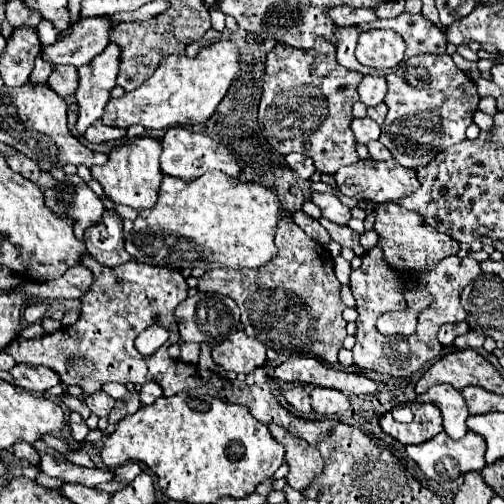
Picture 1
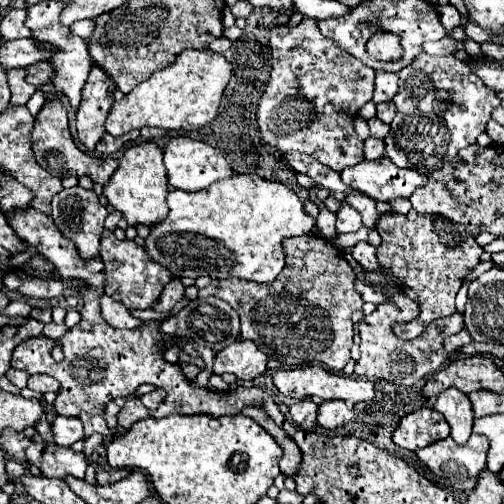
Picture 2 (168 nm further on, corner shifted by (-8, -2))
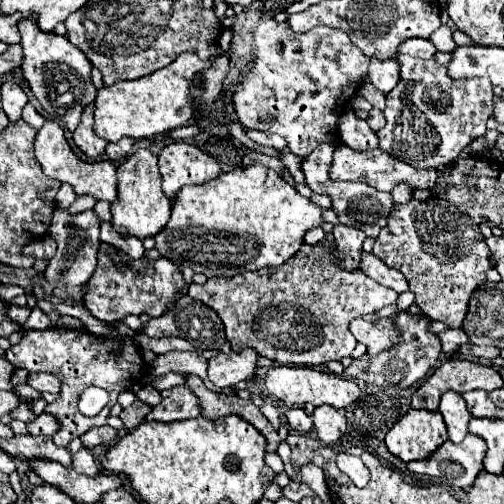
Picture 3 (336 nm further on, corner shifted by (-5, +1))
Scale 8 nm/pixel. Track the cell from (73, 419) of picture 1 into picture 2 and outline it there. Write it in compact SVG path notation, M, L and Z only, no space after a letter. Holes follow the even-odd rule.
M56 417L52 423L54 441L62 447L72 447L76 441L84 439L84 425L78 417Z

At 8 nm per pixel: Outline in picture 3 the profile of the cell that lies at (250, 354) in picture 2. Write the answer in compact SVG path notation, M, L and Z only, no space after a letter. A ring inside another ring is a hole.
M245 348L245 352L219 352L209 360L207 376L217 388L235 386L241 380L251 380L257 368L257 352Z

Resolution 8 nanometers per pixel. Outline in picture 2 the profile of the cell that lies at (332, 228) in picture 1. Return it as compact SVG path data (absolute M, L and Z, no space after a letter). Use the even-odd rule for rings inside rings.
M368 241L356 243L354 249L352 249L352 257L354 257L366 271L370 271L370 269L382 271L380 265L376 263L376 247L372 247Z

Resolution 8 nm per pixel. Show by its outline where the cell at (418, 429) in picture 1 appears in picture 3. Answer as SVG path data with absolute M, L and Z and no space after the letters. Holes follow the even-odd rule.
M409 410L385 436L389 452L403 462L429 458L445 440L447 428L441 414L425 410Z

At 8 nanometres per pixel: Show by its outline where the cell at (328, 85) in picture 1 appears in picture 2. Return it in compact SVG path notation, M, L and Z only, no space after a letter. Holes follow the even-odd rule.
M304 17L302 23L300 23L298 27L294 27L294 29L286 29L284 25L272 27L272 31L270 31L270 49L272 49L270 81L268 81L266 89L264 89L262 99L258 101L258 125L260 125L260 133L262 133L264 141L266 141L268 145L276 147L276 149L282 151L282 153L286 153L286 151L308 153L308 155L312 155L314 159L318 159L322 165L328 165L330 169L334 169L334 171L338 171L338 173L340 173L344 167L348 167L348 165L362 163L362 161L364 161L364 143L362 143L362 141L358 139L358 135L356 135L354 119L356 119L360 107L372 99L372 93L374 93L374 69L366 67L366 65L360 63L358 59L352 59L352 55L348 55L346 51L340 51L340 47L336 47L336 45L332 43L332 39L326 39L326 37L320 33L316 21L314 21L314 19L308 19L308 17Z

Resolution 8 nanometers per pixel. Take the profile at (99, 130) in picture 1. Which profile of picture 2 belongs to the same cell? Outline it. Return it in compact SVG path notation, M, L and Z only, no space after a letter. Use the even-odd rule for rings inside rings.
M132 131L124 137L112 137L110 133L106 133L96 145L96 153L98 155L112 155L112 153L120 151L128 141L136 141L136 139L138 139L138 131Z

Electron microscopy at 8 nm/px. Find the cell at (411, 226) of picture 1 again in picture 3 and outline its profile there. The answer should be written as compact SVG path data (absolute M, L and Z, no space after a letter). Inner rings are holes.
M431 196L429 200L411 200L407 204L397 204L397 208L393 208L393 216L389 216L387 220L387 226L375 240L373 254L389 268L403 272L409 282L409 290L415 294L415 304L431 320L445 322L451 328L461 328L469 308L469 300L473 292L487 282L485 272L491 268L491 254L479 226L469 216L459 212L453 204L449 204L445 198L441 200L435 196Z

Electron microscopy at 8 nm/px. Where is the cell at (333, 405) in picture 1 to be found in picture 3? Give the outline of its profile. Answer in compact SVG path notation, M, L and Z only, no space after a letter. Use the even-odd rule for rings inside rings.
M319 406L313 412L313 426L315 434L325 446L333 446L347 428L347 420L343 416L343 410L335 410L329 406Z

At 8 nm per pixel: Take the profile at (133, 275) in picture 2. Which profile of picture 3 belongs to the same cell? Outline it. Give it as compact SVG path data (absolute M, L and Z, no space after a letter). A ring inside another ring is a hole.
M101 244L97 272L91 276L91 280L87 284L87 294L83 296L83 306L101 322L123 320L129 314L135 314L135 316L147 314L151 318L163 316L167 312L167 308L175 302L175 294L181 292L185 286L185 280L183 280L183 274L179 272L179 268L167 258L149 262L147 258L129 260L127 256L121 254L121 258L125 258L129 262L129 266L119 270L111 262L109 252L115 252L115 250L109 244Z

